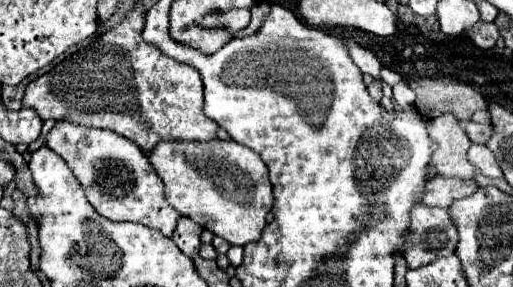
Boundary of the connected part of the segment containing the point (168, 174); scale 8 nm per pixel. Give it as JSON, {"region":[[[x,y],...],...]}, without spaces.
{"region":[[[234,140],[210,142],[160,142],[148,154],[164,182],[164,194],[172,208],[194,220],[230,244],[256,242],[266,226],[266,214],[274,204],[268,168],[250,148]]]}

